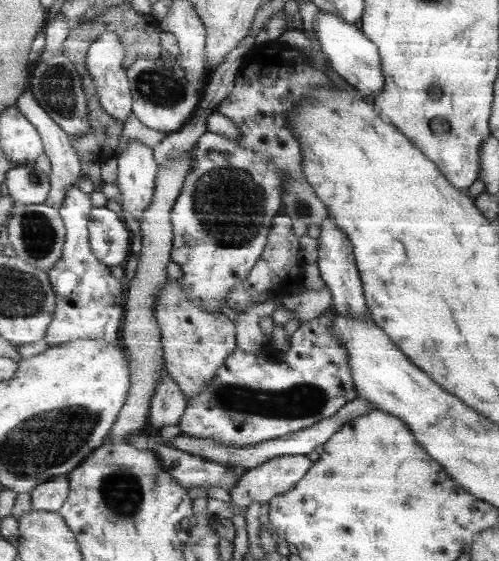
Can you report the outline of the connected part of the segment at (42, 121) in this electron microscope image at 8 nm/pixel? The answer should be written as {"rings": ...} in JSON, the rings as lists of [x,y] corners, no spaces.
{"rings":[[[30,83],[26,92],[19,98],[16,106],[42,134],[46,154],[52,163],[52,172],[50,173],[52,188],[46,204],[49,207],[60,210],[63,207],[69,190],[74,185],[77,185],[79,179],[84,177],[83,171],[81,171],[81,158],[75,148],[74,140],[71,140],[70,135],[51,117],[51,114],[46,109],[43,109],[40,101],[37,101],[35,94],[32,92]]]}

